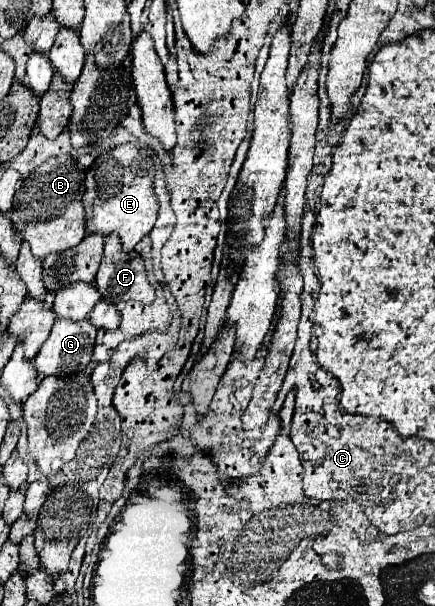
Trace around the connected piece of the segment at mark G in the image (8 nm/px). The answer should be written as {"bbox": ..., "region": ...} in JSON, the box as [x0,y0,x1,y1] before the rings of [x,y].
{"bbox":[34,318,96,376],"region":[[[58,318],[52,326],[52,332],[48,340],[42,344],[38,356],[34,358],[36,370],[40,376],[66,376],[70,372],[78,372],[88,368],[92,360],[92,350],[94,350],[94,340],[96,340],[96,330],[90,326],[90,320],[84,318],[82,322],[70,322],[70,318]]]}

